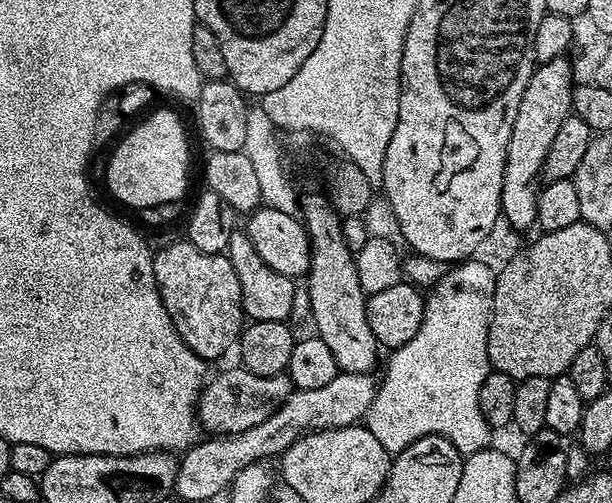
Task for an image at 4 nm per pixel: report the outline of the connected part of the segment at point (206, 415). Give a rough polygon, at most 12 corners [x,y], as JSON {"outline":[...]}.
{"outline":[[288,373],[208,379],[197,420],[213,436],[263,424],[292,394]]}

